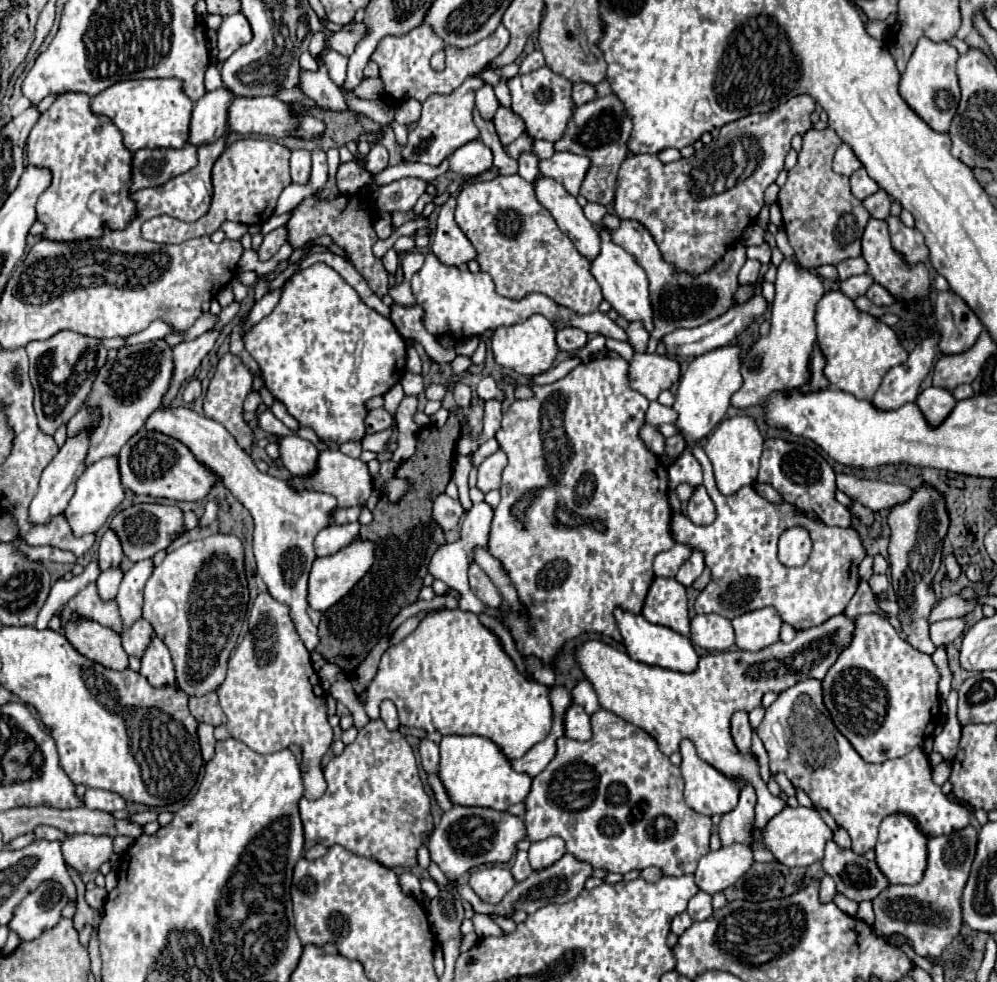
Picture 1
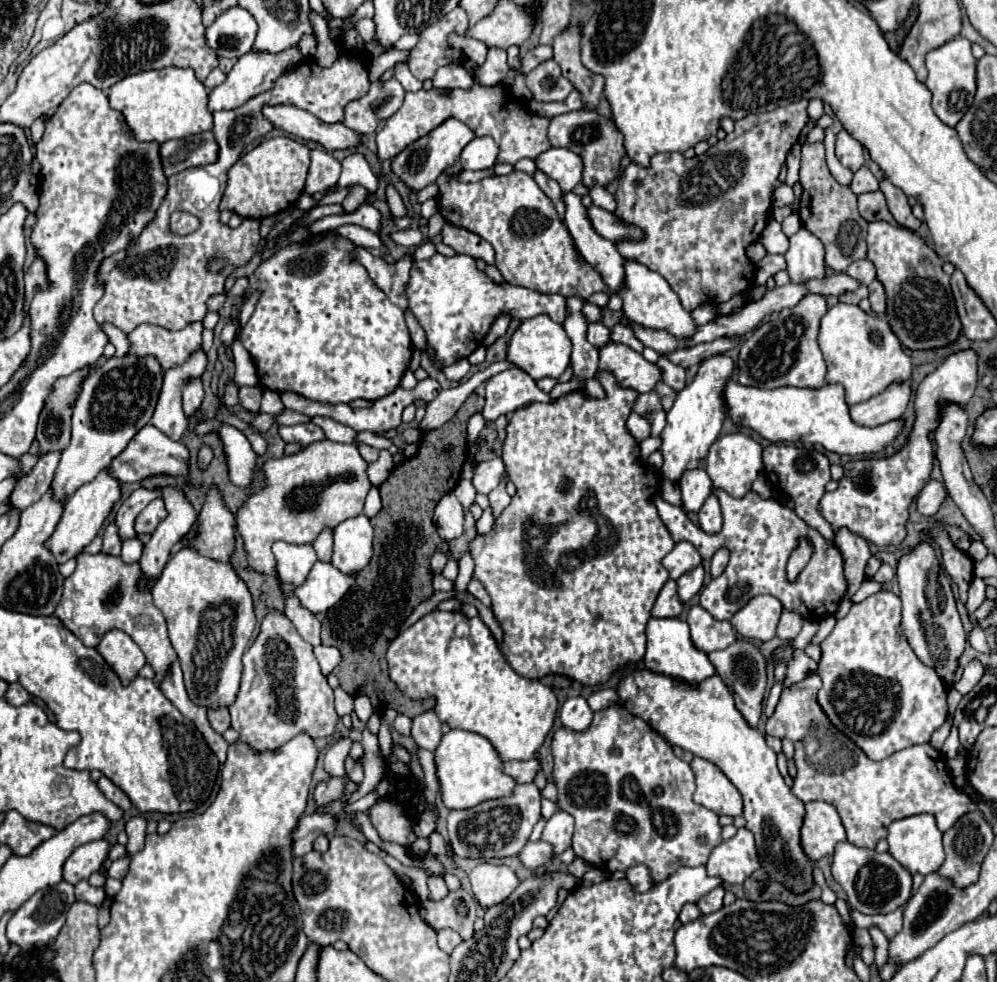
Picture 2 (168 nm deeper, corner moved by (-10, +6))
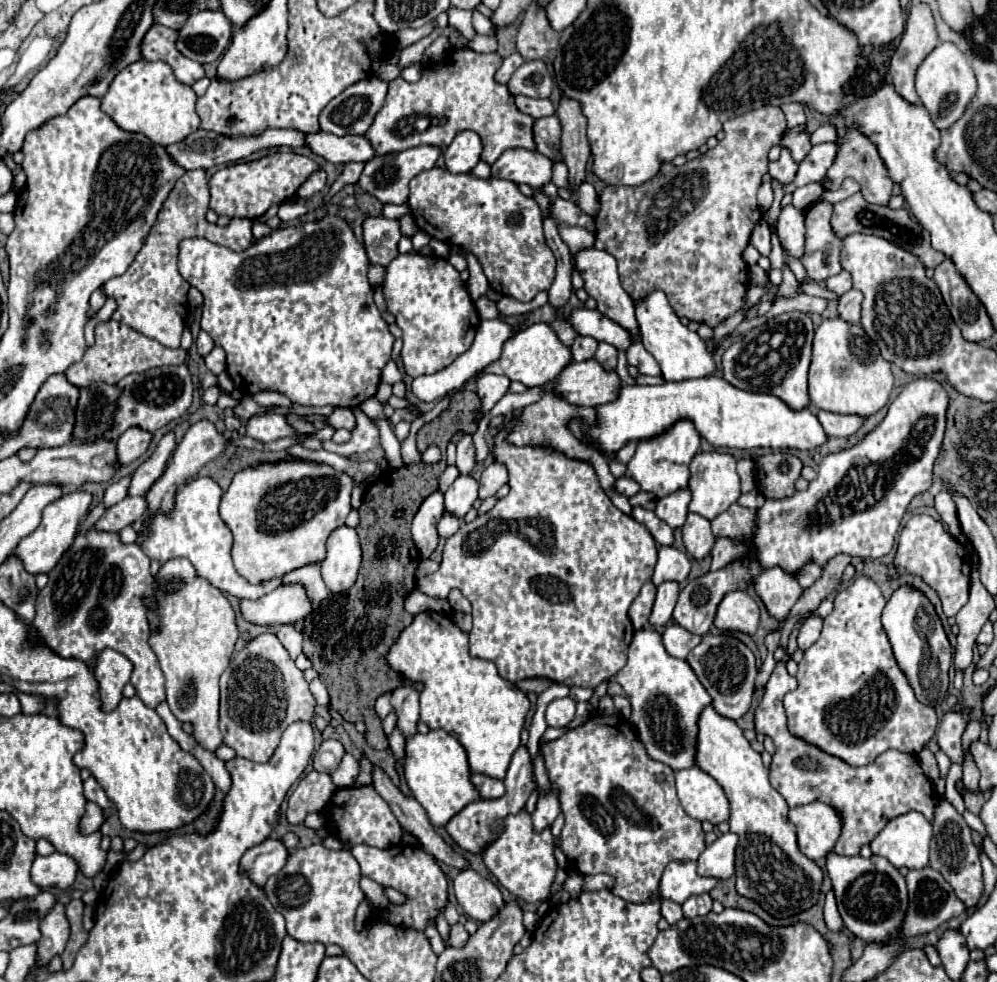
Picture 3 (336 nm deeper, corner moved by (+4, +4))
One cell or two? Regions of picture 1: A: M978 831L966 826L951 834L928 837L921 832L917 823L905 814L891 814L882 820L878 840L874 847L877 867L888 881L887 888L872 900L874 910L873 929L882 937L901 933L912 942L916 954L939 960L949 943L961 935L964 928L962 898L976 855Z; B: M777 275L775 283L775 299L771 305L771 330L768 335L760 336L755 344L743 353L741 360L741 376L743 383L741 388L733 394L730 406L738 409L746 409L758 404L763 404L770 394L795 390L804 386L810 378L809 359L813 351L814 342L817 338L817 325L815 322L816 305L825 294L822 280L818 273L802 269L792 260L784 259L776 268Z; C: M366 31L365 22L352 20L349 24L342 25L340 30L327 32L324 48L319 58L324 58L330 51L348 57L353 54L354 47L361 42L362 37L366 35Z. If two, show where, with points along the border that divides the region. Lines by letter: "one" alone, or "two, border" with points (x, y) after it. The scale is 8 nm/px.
A: two, border (928, 837), (924, 872), (920, 880), (913, 884), (888, 885)
B: one
C: one

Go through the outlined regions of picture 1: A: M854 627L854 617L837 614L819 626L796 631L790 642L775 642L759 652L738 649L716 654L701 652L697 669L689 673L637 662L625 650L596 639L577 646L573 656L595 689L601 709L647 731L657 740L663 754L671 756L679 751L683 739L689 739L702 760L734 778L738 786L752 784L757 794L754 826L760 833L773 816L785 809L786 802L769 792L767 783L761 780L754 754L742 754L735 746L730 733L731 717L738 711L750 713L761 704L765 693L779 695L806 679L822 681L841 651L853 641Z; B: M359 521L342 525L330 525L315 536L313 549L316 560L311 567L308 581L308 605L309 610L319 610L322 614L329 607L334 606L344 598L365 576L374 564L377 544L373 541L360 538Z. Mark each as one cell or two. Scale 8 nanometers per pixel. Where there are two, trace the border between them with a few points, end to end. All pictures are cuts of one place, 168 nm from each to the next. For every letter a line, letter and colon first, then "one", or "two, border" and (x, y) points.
A: one
B: two, border (358, 535), (333, 553), (316, 557)

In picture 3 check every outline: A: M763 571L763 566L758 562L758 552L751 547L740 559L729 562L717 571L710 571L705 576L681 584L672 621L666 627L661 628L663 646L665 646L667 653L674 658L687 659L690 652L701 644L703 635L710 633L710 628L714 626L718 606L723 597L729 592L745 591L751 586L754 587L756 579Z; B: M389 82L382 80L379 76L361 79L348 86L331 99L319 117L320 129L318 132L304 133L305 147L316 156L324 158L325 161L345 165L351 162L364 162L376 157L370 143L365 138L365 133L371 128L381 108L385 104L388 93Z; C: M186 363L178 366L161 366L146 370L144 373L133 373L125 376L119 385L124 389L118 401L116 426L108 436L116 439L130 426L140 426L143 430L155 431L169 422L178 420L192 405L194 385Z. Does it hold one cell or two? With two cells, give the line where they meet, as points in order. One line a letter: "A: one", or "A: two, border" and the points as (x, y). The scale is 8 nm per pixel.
A: two, border (671, 622), (678, 623), (690, 631), (702, 635)
B: two, border (319, 129), (336, 135), (345, 135), (347, 133), (364, 135)
C: one

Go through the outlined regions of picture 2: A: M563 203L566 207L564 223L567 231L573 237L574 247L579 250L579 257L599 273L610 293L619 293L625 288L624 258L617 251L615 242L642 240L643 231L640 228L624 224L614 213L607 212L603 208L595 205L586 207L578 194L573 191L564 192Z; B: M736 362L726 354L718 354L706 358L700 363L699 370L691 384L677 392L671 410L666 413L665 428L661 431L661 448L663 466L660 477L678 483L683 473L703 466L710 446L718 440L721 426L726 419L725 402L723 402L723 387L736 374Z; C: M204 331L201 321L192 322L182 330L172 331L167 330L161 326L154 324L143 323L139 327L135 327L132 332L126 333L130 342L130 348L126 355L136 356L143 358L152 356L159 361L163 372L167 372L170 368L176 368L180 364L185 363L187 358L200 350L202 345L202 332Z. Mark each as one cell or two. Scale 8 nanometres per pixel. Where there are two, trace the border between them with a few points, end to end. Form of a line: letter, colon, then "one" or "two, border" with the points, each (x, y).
A: two, border (586, 207), (586, 217), (590, 225), (601, 236), (610, 239), (614, 243)
B: one
C: one

